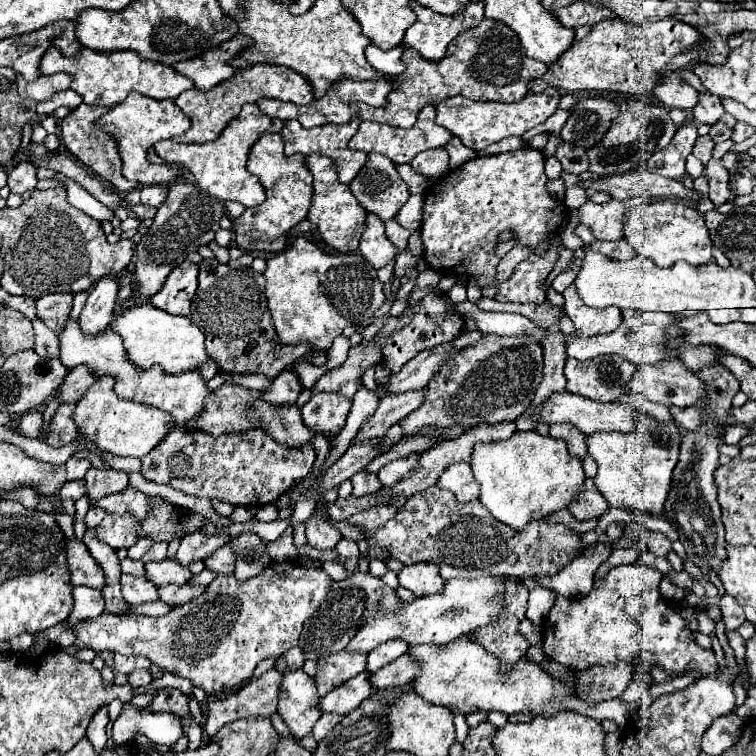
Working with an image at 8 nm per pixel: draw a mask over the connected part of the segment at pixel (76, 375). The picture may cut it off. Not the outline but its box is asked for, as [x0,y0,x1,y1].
[60,364,100,404]

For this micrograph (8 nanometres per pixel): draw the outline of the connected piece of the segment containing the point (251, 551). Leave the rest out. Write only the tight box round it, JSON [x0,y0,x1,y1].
[228,532,272,580]

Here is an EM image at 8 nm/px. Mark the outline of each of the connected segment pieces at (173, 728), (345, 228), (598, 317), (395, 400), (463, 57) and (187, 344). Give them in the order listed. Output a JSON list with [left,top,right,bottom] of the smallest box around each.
[[112,706,182,746],[306,156,368,254],[564,286,622,336],[354,388,426,442],[358,18,548,128],[112,302,210,374]]

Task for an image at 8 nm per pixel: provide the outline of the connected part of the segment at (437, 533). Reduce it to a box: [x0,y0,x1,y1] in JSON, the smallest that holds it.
[332,484,582,580]

